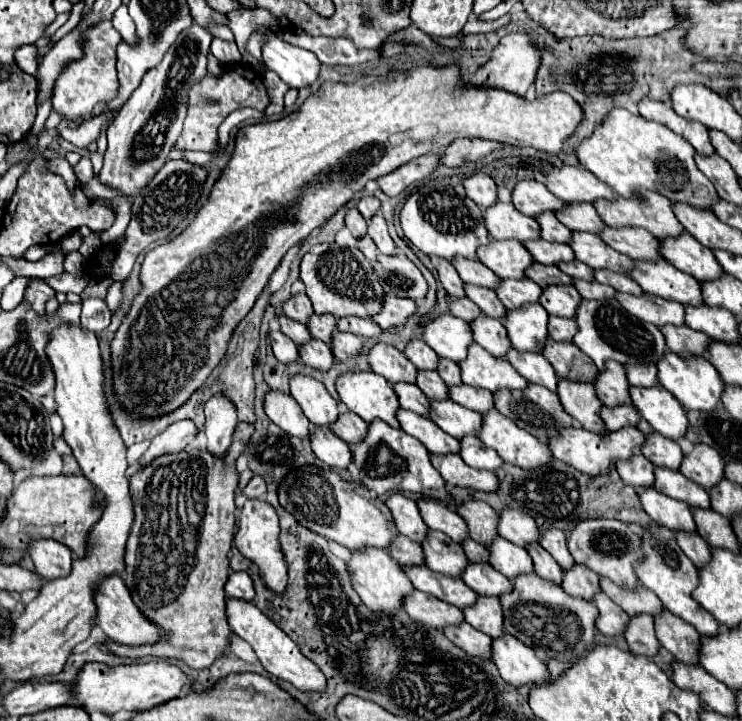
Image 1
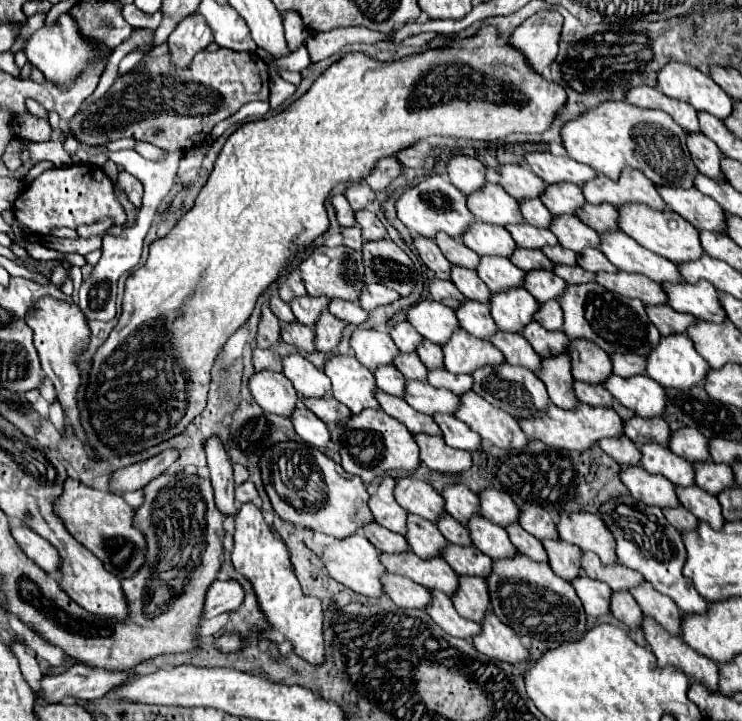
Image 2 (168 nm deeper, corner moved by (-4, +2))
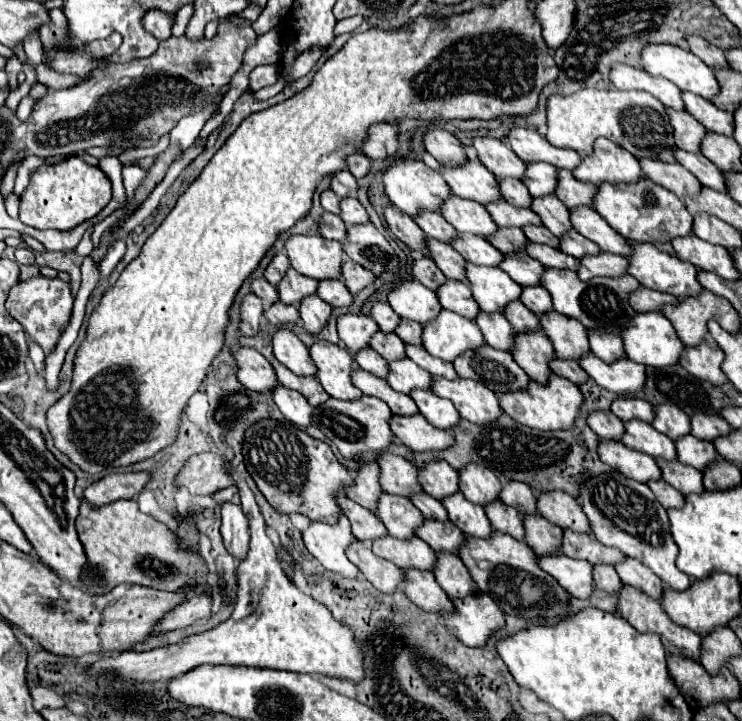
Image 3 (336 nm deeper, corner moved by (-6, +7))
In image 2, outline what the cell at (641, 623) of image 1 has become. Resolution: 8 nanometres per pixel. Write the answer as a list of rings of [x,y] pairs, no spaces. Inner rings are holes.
[[[612,591],[610,609],[612,609],[612,615],[618,617],[628,627],[640,627],[640,621],[644,617],[644,613],[628,591],[624,591],[624,593],[622,591]]]

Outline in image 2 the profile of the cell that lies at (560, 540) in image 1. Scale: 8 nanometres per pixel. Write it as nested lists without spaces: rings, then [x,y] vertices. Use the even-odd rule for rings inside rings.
[[[524,503],[520,507],[520,517],[518,523],[522,529],[526,529],[530,535],[534,535],[536,539],[550,539],[550,537],[558,537],[556,531],[556,523],[552,521],[550,513],[534,503]]]

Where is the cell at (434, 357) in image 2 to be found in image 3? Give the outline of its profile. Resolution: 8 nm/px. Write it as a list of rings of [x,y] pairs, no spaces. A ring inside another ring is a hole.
[[[402,320],[396,334],[406,342],[406,344],[416,344],[422,346],[422,324],[416,324],[412,320]]]

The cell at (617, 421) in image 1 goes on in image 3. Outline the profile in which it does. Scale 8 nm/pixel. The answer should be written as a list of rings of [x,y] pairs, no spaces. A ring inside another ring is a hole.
[[[556,358],[556,360],[550,362],[550,368],[552,368],[554,374],[558,374],[558,376],[570,380],[570,382],[574,382],[576,386],[588,382],[588,376],[586,376],[584,368],[580,368],[580,364],[576,360],[558,360]]]

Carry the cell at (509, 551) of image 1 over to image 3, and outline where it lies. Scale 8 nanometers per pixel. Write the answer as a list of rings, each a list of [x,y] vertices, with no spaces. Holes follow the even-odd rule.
[[[460,492],[448,496],[448,500],[442,500],[442,504],[448,510],[450,522],[454,522],[466,536],[474,538],[488,538],[492,536],[492,524],[488,524],[484,508],[468,502]]]

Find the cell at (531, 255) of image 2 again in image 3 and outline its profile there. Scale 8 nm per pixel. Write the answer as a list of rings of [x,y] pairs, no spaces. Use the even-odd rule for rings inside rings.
[[[498,228],[498,232],[488,238],[488,242],[496,246],[502,254],[522,252],[528,246],[528,238],[520,228]]]

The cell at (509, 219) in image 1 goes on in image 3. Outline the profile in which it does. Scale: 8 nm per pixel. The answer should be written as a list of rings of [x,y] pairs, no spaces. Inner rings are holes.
[[[468,160],[466,166],[462,168],[444,168],[440,166],[440,172],[452,192],[460,198],[474,200],[480,204],[490,204],[496,200],[502,200],[500,196],[500,184],[484,164],[476,160]]]

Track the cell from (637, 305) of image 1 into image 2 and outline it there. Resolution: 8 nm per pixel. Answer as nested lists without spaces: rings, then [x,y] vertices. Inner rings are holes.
[[[616,271],[616,273],[596,273],[596,283],[616,291],[624,297],[640,299],[644,305],[662,305],[666,303],[666,293],[656,281],[650,281],[646,275]]]

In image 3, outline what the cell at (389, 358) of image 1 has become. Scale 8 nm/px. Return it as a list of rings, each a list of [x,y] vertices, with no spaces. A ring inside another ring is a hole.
[[[344,314],[338,318],[338,336],[352,354],[368,348],[370,336],[374,336],[378,330],[380,326],[370,316]]]

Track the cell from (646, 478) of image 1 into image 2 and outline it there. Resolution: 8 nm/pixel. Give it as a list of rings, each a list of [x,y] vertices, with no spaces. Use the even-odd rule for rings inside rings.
[[[620,435],[618,439],[616,437],[604,437],[602,441],[598,441],[598,445],[602,451],[606,451],[622,467],[638,463],[638,457],[640,457],[638,447],[626,435]]]

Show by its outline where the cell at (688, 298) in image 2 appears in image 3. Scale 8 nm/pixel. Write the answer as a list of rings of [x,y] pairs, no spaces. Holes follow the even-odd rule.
[[[634,244],[628,272],[646,288],[666,292],[678,298],[698,296],[702,292],[696,280],[696,266],[660,252],[654,244]]]

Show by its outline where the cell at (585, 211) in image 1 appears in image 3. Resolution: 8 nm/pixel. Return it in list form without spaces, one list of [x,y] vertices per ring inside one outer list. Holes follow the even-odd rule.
[[[546,162],[528,164],[526,176],[522,178],[532,196],[552,196],[558,184],[558,168]]]

